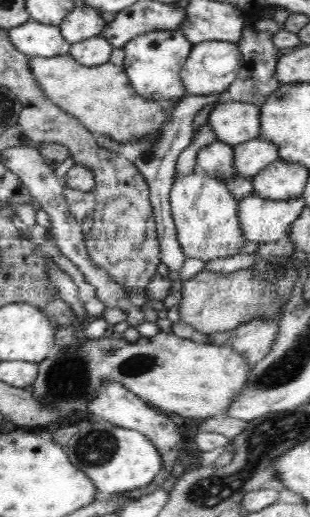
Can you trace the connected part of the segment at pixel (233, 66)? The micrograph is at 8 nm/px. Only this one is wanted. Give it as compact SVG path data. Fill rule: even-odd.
M211 40L194 44L180 71L182 85L186 93L191 95L223 93L235 81L242 61L237 43Z

